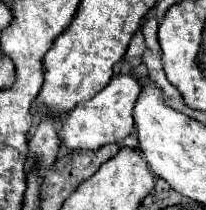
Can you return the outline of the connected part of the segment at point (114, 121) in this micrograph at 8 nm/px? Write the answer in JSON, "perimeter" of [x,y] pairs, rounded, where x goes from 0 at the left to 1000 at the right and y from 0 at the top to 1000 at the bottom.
{"perimeter":[[[558,352],[529,400],[442,476],[374,495],[316,562],[296,562],[296,676],[335,714],[471,714],[539,676],[587,676],[646,629],[646,505],[684,448],[675,381],[646,352]]]}

